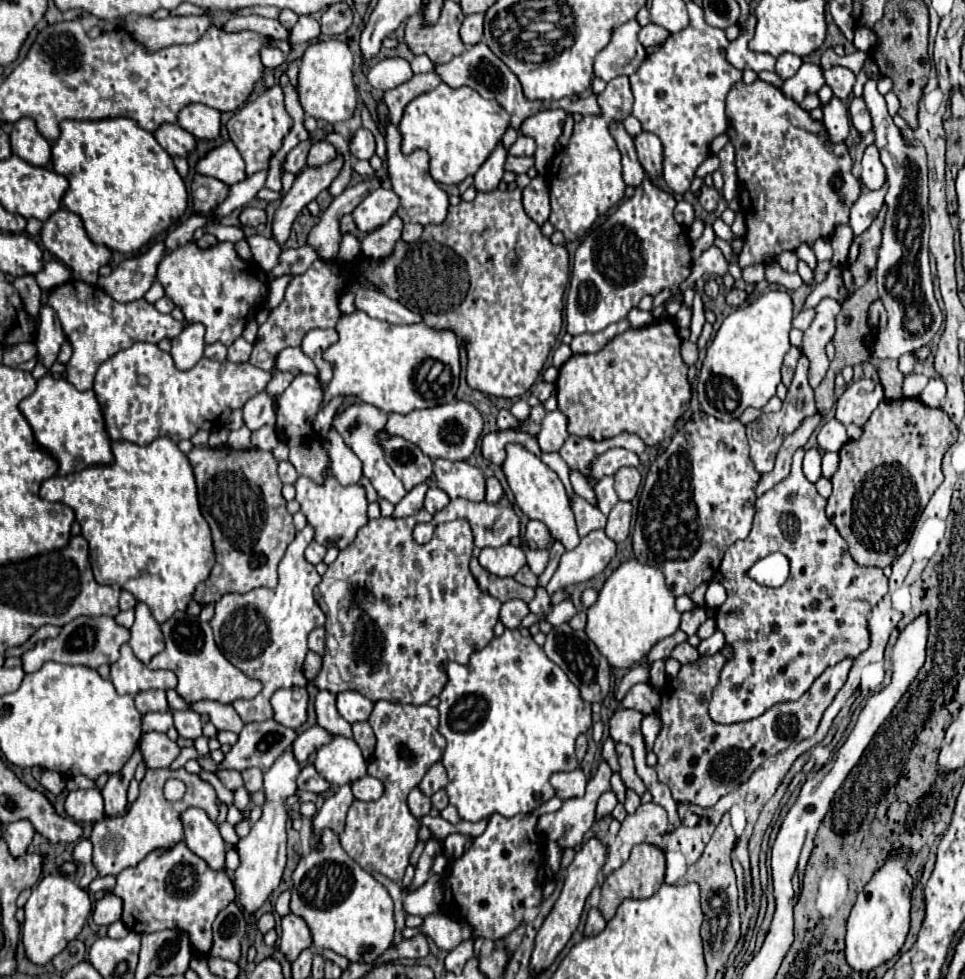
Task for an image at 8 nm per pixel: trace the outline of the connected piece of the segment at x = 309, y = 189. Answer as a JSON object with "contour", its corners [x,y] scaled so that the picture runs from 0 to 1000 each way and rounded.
{"contour":[[[349,159],[339,170],[331,170],[331,172],[318,172],[316,176],[312,174],[312,178],[308,178],[308,184],[304,188],[304,192],[293,200],[289,212],[285,215],[283,225],[287,225],[287,229],[281,227],[281,243],[293,251],[299,243],[304,225],[308,223],[308,219],[322,206],[328,202],[328,198],[337,192],[341,192],[341,188],[347,184],[355,172],[355,161]]]}

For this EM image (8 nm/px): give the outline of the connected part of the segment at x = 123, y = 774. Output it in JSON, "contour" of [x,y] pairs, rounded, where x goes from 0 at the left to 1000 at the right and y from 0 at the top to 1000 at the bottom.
{"contour":[[[144,766],[138,768],[136,776],[130,780],[130,784],[121,791],[117,791],[111,801],[107,803],[105,811],[109,815],[109,831],[111,834],[121,834],[121,831],[127,831],[132,827],[132,805],[134,805],[134,799],[138,795],[138,789],[140,789],[140,782],[148,776],[148,770]]]}

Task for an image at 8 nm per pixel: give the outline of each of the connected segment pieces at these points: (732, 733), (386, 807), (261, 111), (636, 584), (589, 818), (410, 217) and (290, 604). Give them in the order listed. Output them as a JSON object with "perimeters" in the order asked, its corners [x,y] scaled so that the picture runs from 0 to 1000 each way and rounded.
{"perimeters":[[[[751,658],[743,668],[726,670],[720,678],[708,680],[702,693],[697,693],[685,705],[683,731],[687,744],[677,760],[677,768],[683,774],[679,787],[683,797],[695,805],[699,819],[714,819],[735,825],[747,813],[774,799],[797,772],[816,766],[820,758],[840,754],[853,727],[874,703],[884,678],[884,672],[876,672],[867,680],[857,682],[828,715],[803,719],[787,733],[764,740],[743,740],[737,735],[733,723],[737,707],[745,697],[747,682],[758,668],[758,660]]],[[[393,715],[387,721],[382,740],[391,752],[391,762],[380,789],[399,801],[399,809],[391,819],[366,817],[360,829],[360,844],[353,852],[355,868],[380,891],[395,891],[416,903],[424,874],[432,862],[434,838],[422,825],[422,811],[428,807],[438,791],[459,772],[461,754],[453,746],[455,725],[438,719],[411,719]]],[[[289,86],[277,90],[262,104],[250,108],[239,118],[239,123],[235,125],[235,133],[237,133],[237,139],[239,139],[241,147],[246,149],[246,153],[250,155],[250,159],[254,163],[256,182],[279,170],[279,161],[291,151],[291,145],[297,139],[297,135],[302,133],[302,129],[304,129],[304,123],[295,112],[293,92],[291,92]]],[[[648,572],[641,576],[621,603],[619,615],[606,625],[608,652],[619,660],[619,664],[631,674],[635,682],[644,684],[666,676],[681,656],[699,648],[706,633],[706,625],[699,621],[699,609],[691,603],[685,582],[662,572]]],[[[623,778],[621,784],[619,784],[619,791],[610,797],[608,801],[608,809],[604,815],[592,815],[592,817],[585,817],[583,823],[577,827],[577,829],[571,829],[571,831],[565,831],[565,834],[559,834],[556,838],[556,848],[565,852],[567,858],[573,858],[579,862],[581,868],[588,868],[588,866],[600,866],[602,864],[602,858],[604,858],[604,852],[615,844],[617,840],[617,823],[619,823],[619,817],[625,809],[633,807],[631,803],[631,795],[633,795],[633,784],[629,778]]],[[[401,127],[401,170],[403,170],[403,184],[407,188],[409,198],[416,202],[416,210],[411,219],[418,227],[432,227],[432,229],[457,229],[465,215],[465,200],[463,196],[447,182],[445,178],[445,157],[441,153],[433,152],[428,156],[416,155],[416,137],[409,127]]],[[[318,535],[308,550],[299,556],[295,568],[289,574],[289,597],[285,601],[264,601],[254,607],[233,607],[223,617],[223,629],[219,641],[229,668],[258,693],[266,693],[273,699],[268,711],[260,715],[244,715],[239,721],[250,731],[252,740],[273,737],[283,731],[279,713],[289,703],[318,701],[314,688],[314,674],[320,666],[318,650],[322,644],[337,637],[337,627],[324,611],[326,599],[333,594],[326,578],[314,568],[316,558],[324,552],[324,539]]]]}

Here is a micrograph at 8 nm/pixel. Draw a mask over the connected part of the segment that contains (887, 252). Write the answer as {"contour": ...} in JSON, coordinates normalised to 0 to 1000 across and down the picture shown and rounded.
{"contour":[[[898,82],[894,88],[894,102],[901,110],[907,135],[907,147],[913,165],[919,174],[921,196],[917,200],[919,221],[915,231],[915,247],[909,255],[909,294],[911,304],[921,321],[915,341],[907,345],[907,366],[932,366],[938,360],[948,360],[973,339],[977,321],[967,302],[967,288],[963,280],[963,221],[961,221],[961,159],[954,147],[940,147],[934,133],[919,116],[917,98],[909,92],[909,82]]]}

